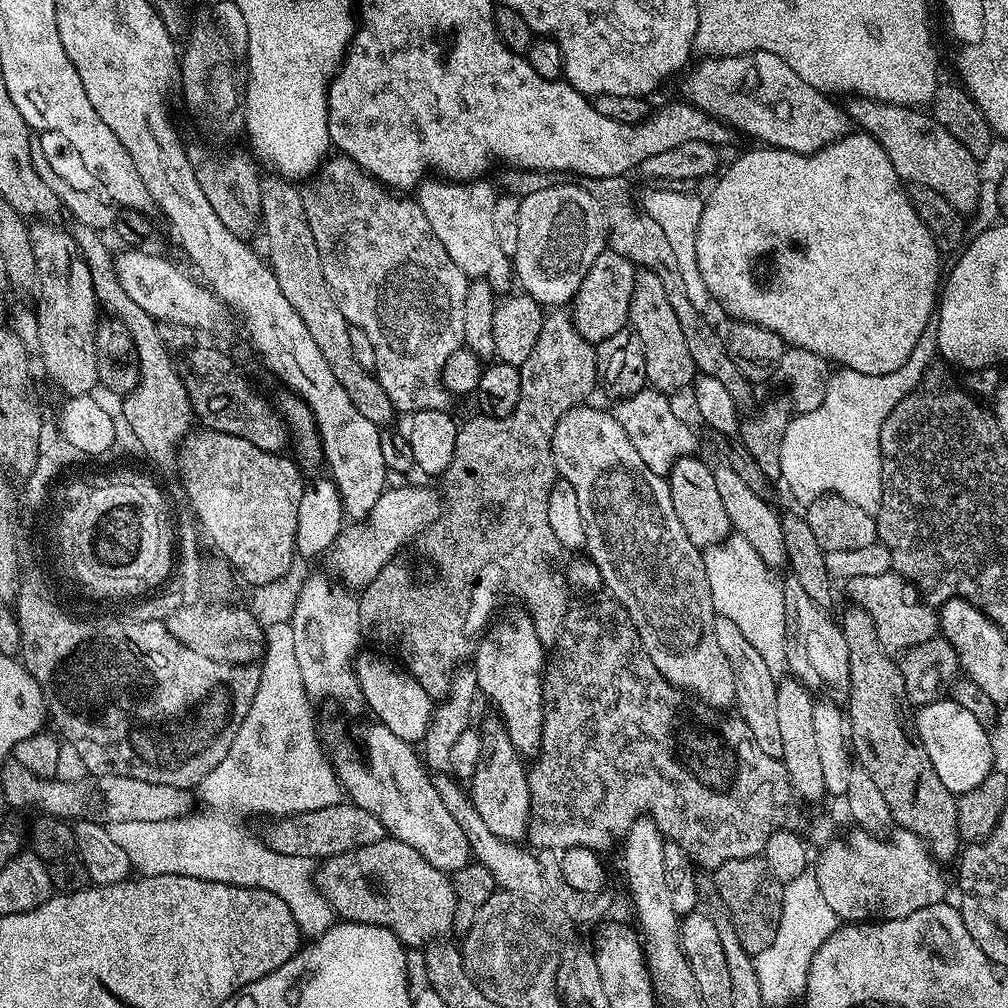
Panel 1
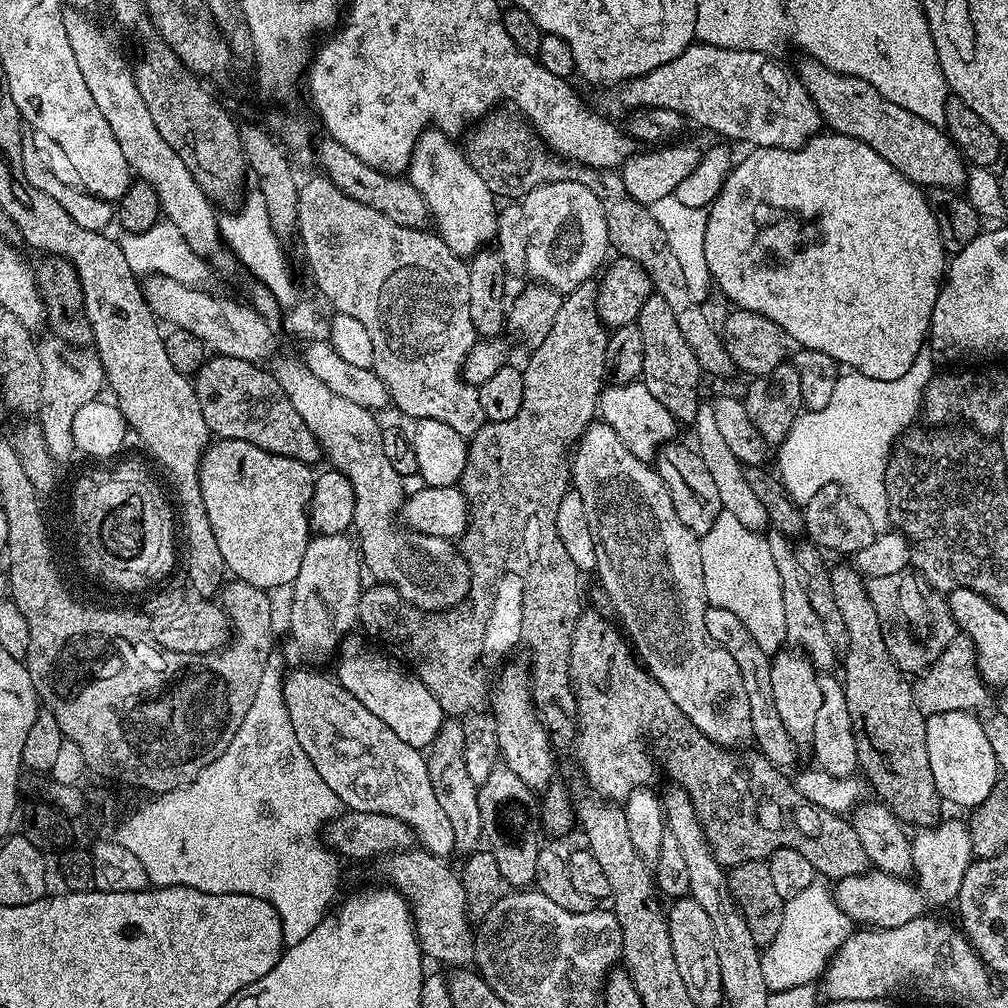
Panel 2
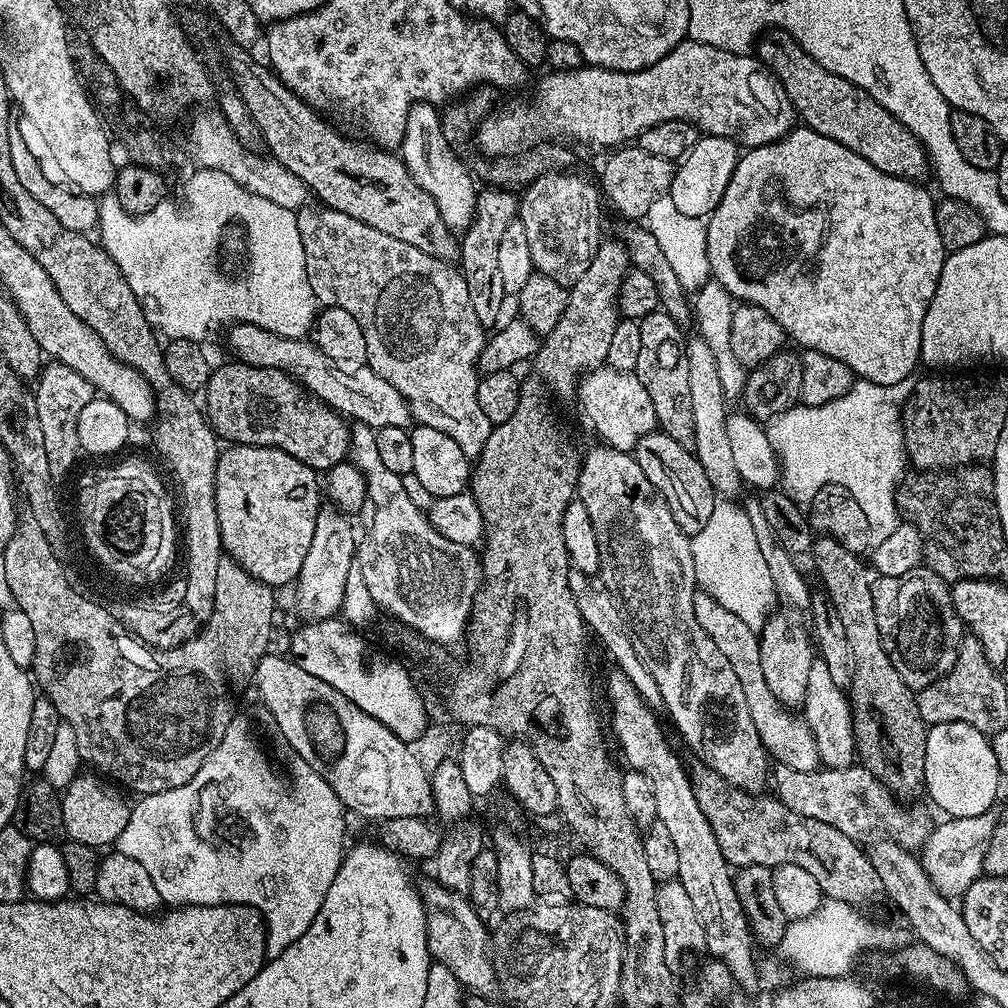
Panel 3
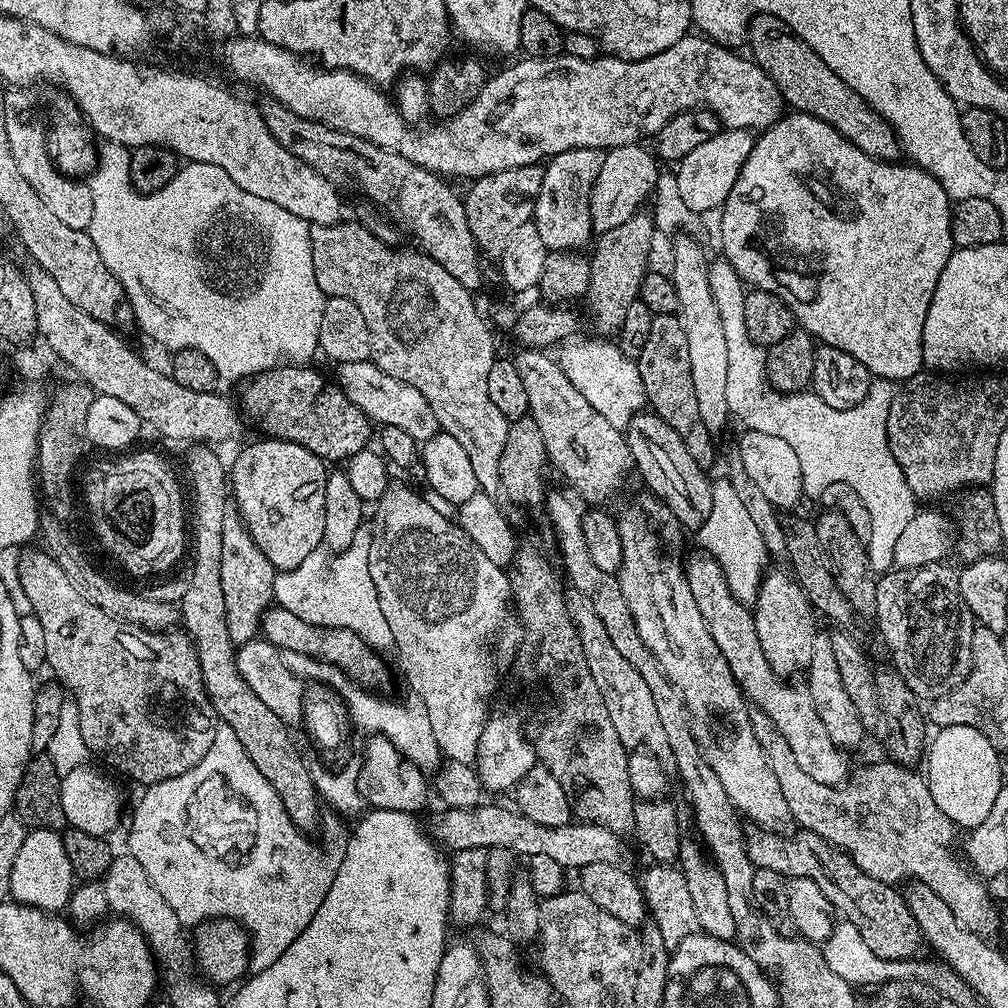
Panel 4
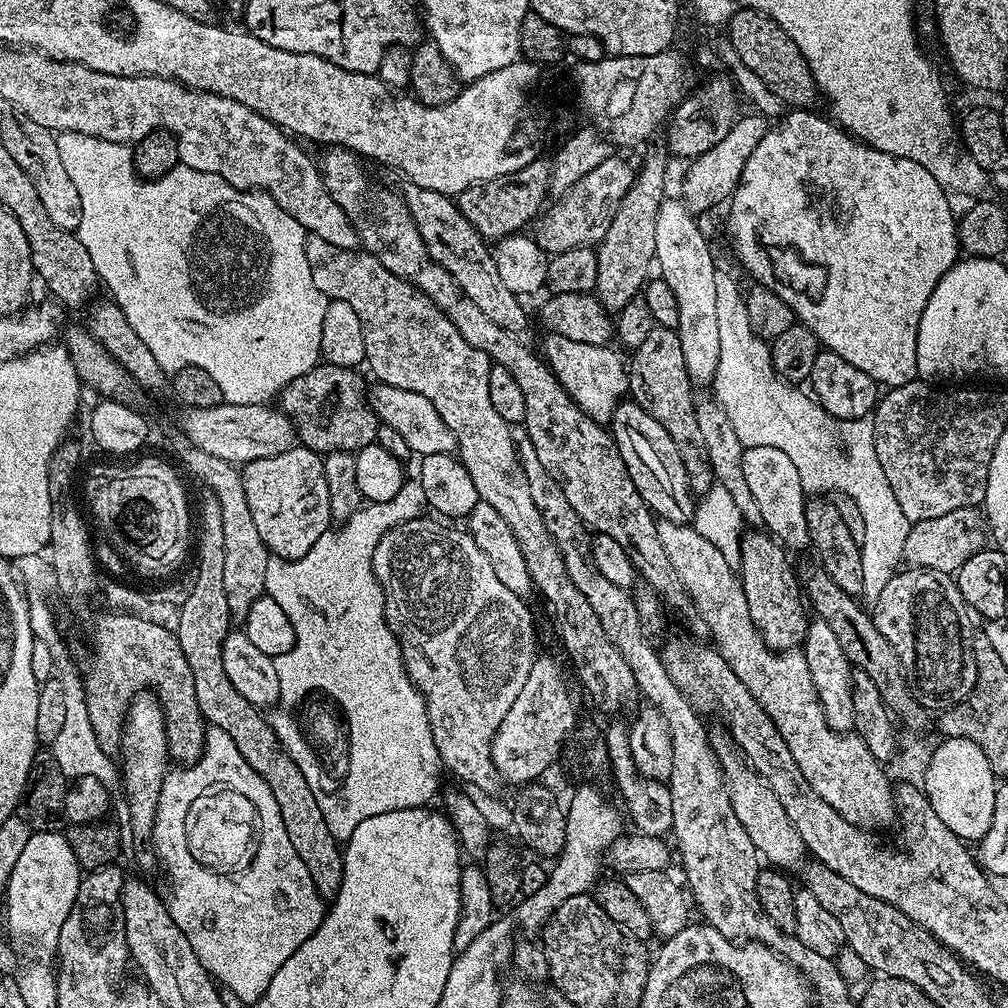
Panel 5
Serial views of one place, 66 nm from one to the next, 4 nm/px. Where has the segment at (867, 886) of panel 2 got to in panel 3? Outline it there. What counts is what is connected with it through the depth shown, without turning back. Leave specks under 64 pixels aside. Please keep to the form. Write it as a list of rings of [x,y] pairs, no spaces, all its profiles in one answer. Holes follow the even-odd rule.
[[[991,815],[974,818],[948,818],[931,829],[922,845],[922,863],[930,882],[943,896],[963,897],[964,891],[984,872],[984,856],[992,839],[994,820]]]

